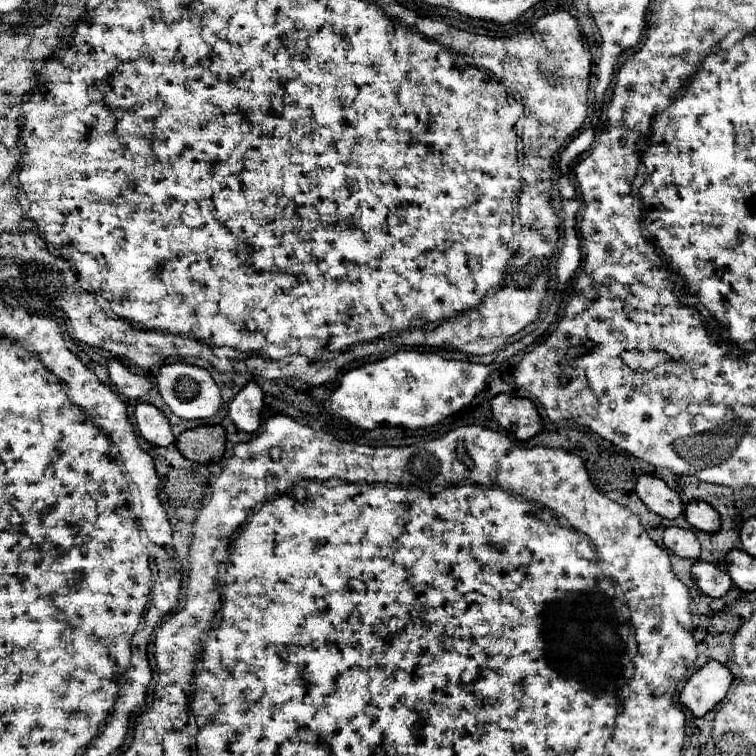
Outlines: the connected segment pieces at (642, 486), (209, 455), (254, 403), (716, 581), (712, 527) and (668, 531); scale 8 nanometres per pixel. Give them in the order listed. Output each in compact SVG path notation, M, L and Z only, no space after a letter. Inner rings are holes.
M649 474L641 476L637 480L635 492L651 512L655 512L655 514L659 514L663 518L673 520L683 512L683 502L681 502L679 494L675 490L671 490L657 476L649 476Z
M199 426L185 430L177 438L177 448L193 462L219 462L225 450L225 430L223 426Z
M249 382L229 402L229 416L237 428L245 432L255 432L261 424L261 408L263 408L263 392L255 382Z
M701 560L695 562L691 568L691 576L693 576L695 584L701 588L701 592L711 598L721 598L731 588L729 574L709 562L701 562Z
M693 500L685 506L685 516L689 520L689 524L701 532L717 532L721 528L721 518L719 512L709 506L707 502L701 500Z
M665 528L663 532L663 544L669 552L673 552L679 558L691 558L691 560L699 560L699 540L697 534L693 530L685 530L685 528Z

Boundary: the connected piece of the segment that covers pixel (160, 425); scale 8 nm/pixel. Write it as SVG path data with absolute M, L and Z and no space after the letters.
M137 404L135 418L137 418L137 428L147 442L151 442L155 446L169 446L175 442L169 420L157 406Z

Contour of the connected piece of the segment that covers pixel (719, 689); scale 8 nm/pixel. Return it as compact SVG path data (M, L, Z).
M709 660L687 680L679 694L679 700L693 712L693 716L705 716L725 698L731 682L733 674L729 668L717 660Z

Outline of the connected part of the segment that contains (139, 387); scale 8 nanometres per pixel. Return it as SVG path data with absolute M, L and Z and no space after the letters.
M119 360L109 362L109 378L111 378L111 384L127 398L141 398L153 388L147 376L131 374L129 368L123 366Z

